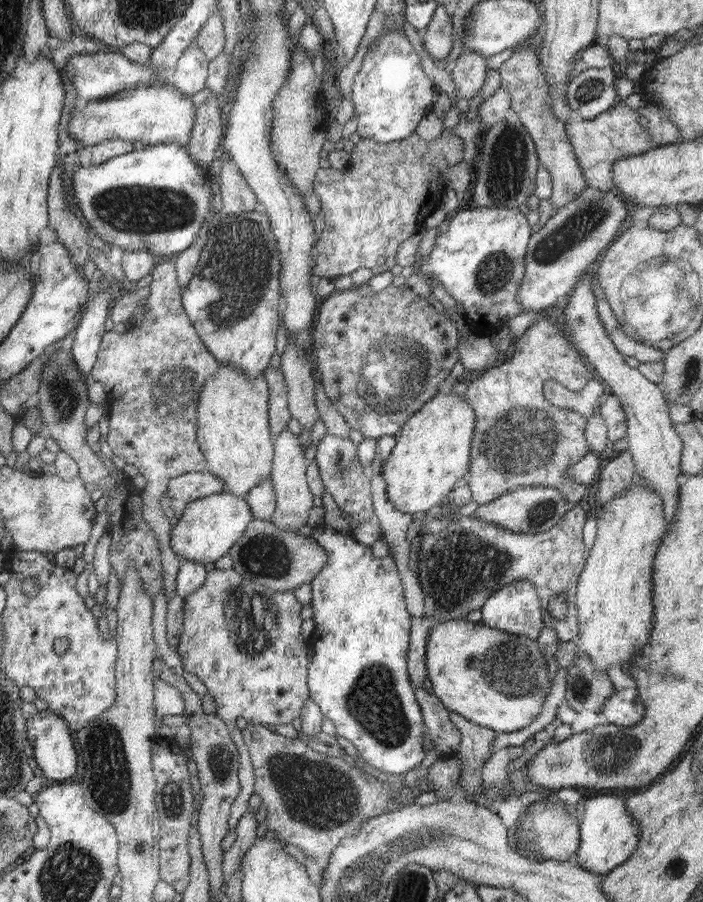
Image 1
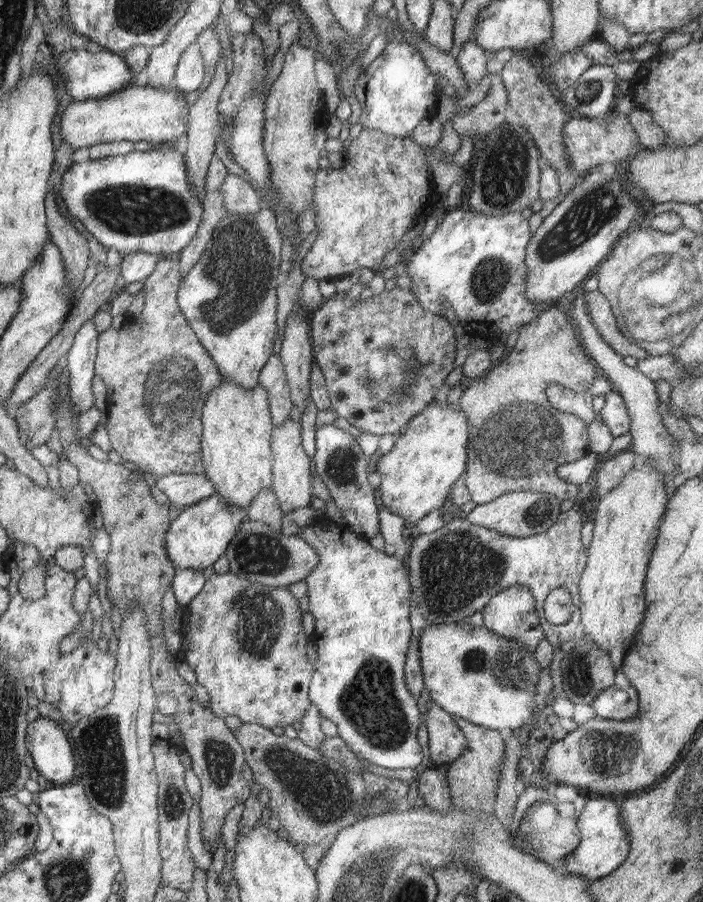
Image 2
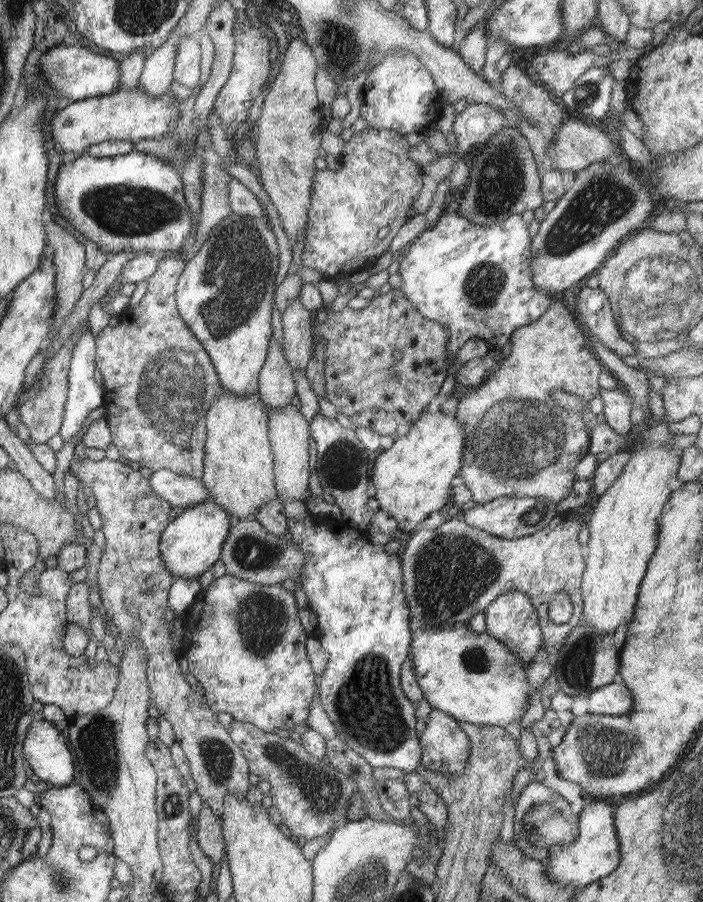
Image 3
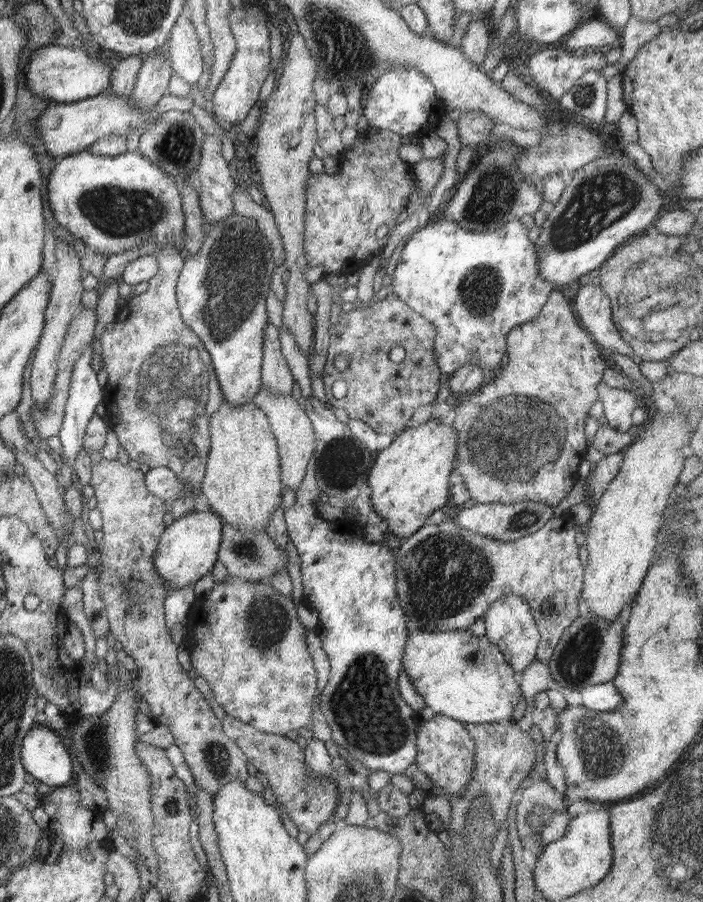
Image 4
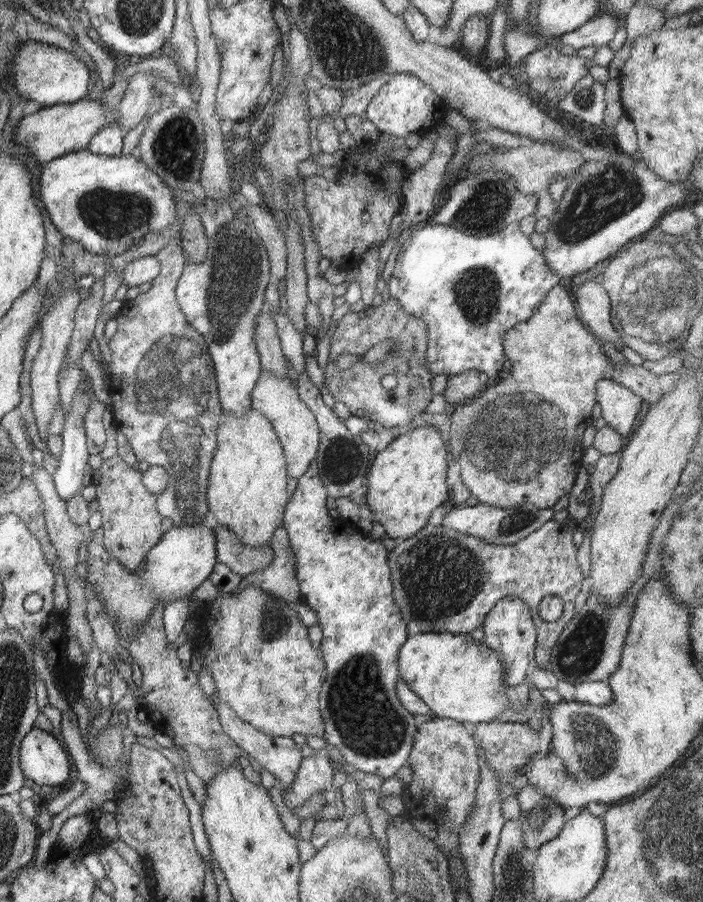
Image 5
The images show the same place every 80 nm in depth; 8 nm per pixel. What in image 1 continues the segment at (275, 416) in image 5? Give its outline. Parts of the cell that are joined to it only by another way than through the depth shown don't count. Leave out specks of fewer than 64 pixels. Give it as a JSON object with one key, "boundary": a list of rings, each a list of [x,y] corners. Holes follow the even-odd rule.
{"boundary":[[[288,428],[273,437],[273,469],[271,470],[271,481],[275,490],[277,502],[274,514],[270,522],[280,527],[282,531],[299,530],[306,526],[306,519],[312,509],[314,495],[310,493],[308,482],[306,481],[306,467],[308,460],[302,451],[298,437]]]}

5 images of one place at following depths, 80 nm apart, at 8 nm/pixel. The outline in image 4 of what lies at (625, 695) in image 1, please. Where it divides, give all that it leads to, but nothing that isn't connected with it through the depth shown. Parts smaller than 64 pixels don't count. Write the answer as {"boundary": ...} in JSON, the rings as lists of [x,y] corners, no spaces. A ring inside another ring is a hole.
{"boundary":[[[613,681],[604,684],[588,685],[579,690],[582,704],[587,709],[596,712],[612,712],[623,705],[621,692]]]}

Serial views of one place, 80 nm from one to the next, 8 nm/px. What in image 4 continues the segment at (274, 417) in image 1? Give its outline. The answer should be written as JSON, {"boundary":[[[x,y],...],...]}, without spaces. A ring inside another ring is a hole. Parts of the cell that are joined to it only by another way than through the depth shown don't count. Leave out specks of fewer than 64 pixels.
{"boundary":[[[268,323],[263,337],[262,386],[275,395],[289,395],[293,391],[295,379],[281,351],[279,330],[274,324]]]}

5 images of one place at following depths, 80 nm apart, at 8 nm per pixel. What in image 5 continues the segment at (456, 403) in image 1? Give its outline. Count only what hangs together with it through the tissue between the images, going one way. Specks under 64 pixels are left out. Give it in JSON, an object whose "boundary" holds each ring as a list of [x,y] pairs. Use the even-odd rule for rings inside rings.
{"boundary":[[[429,423],[406,428],[380,451],[366,474],[366,504],[376,522],[385,528],[390,538],[410,538],[420,532],[430,520],[432,510],[450,503],[446,485],[447,449],[440,432]]]}

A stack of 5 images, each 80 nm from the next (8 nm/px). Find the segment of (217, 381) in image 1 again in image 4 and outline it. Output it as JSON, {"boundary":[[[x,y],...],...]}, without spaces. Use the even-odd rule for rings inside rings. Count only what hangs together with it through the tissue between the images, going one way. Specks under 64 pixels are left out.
{"boundary":[[[224,401],[211,416],[211,450],[207,458],[207,472],[203,478],[201,494],[208,498],[209,508],[214,510],[224,523],[240,530],[267,530],[269,518],[282,504],[285,486],[281,481],[281,460],[278,443],[271,431],[266,413],[253,402],[240,406],[230,406]]]}

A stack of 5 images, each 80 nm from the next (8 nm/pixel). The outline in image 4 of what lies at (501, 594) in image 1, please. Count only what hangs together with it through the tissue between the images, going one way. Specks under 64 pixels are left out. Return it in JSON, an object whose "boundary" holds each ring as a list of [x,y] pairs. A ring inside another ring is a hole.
{"boundary":[[[509,593],[494,601],[483,618],[486,628],[485,637],[500,649],[504,659],[508,660],[515,674],[520,677],[523,670],[536,660],[541,637],[536,621],[532,617],[532,608],[524,598]]]}

